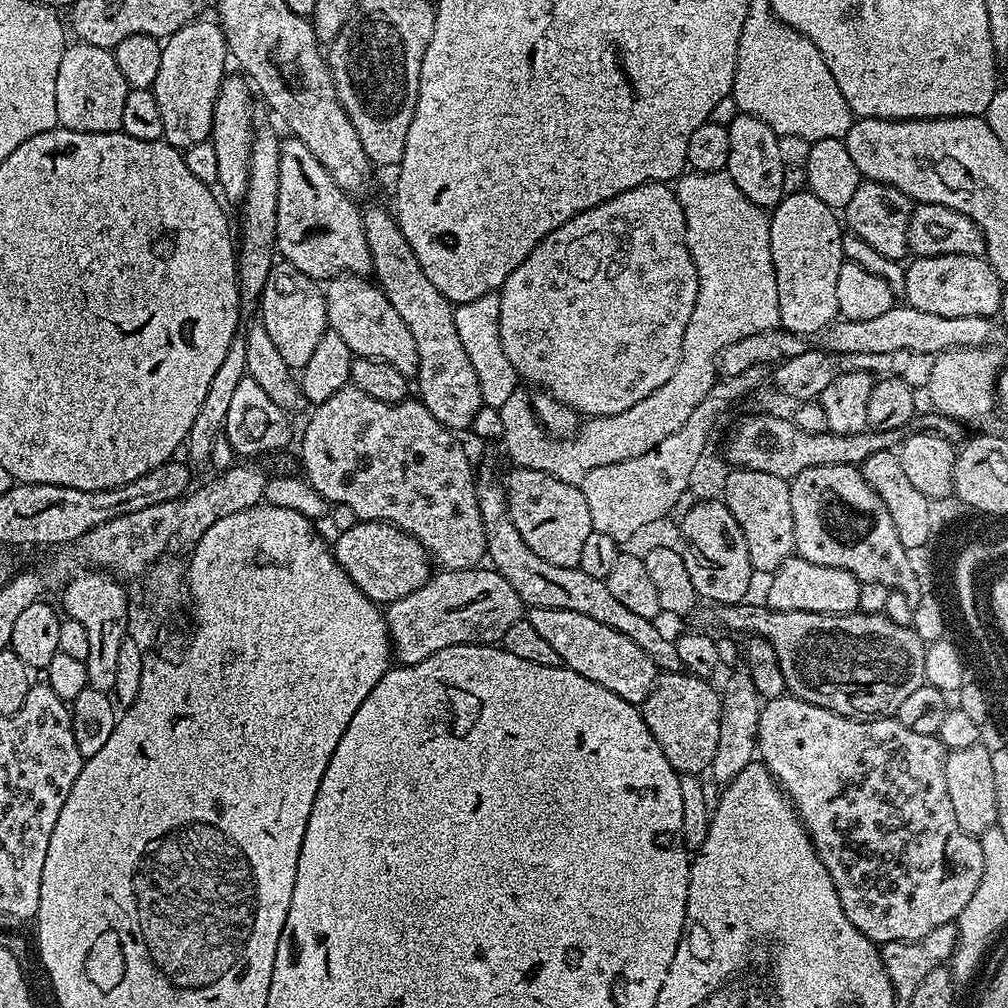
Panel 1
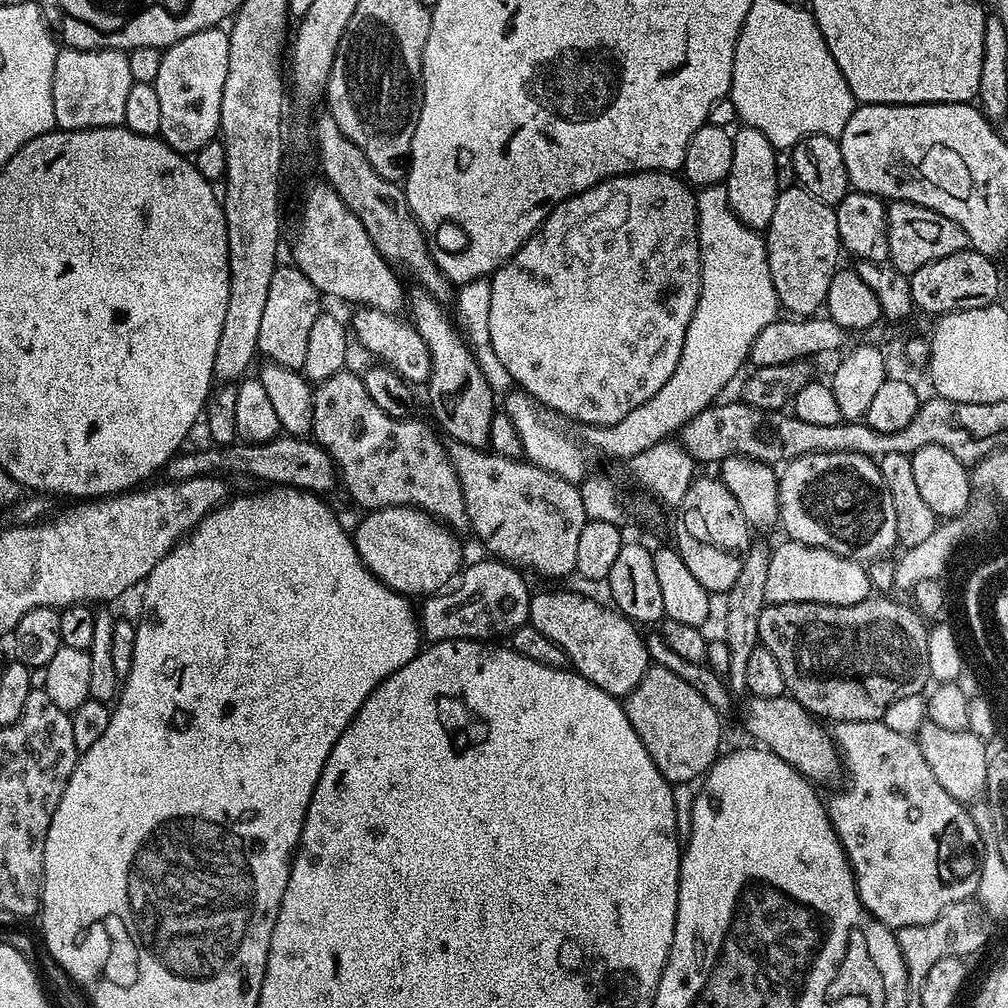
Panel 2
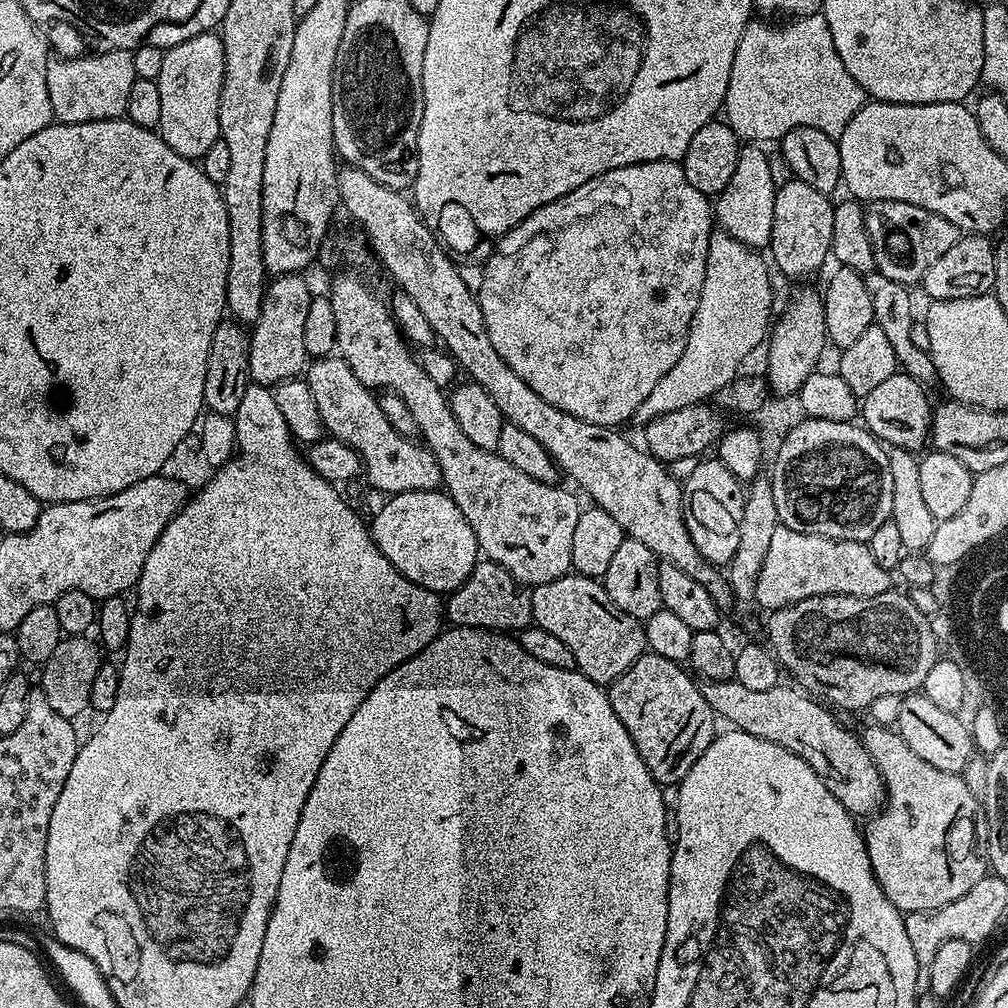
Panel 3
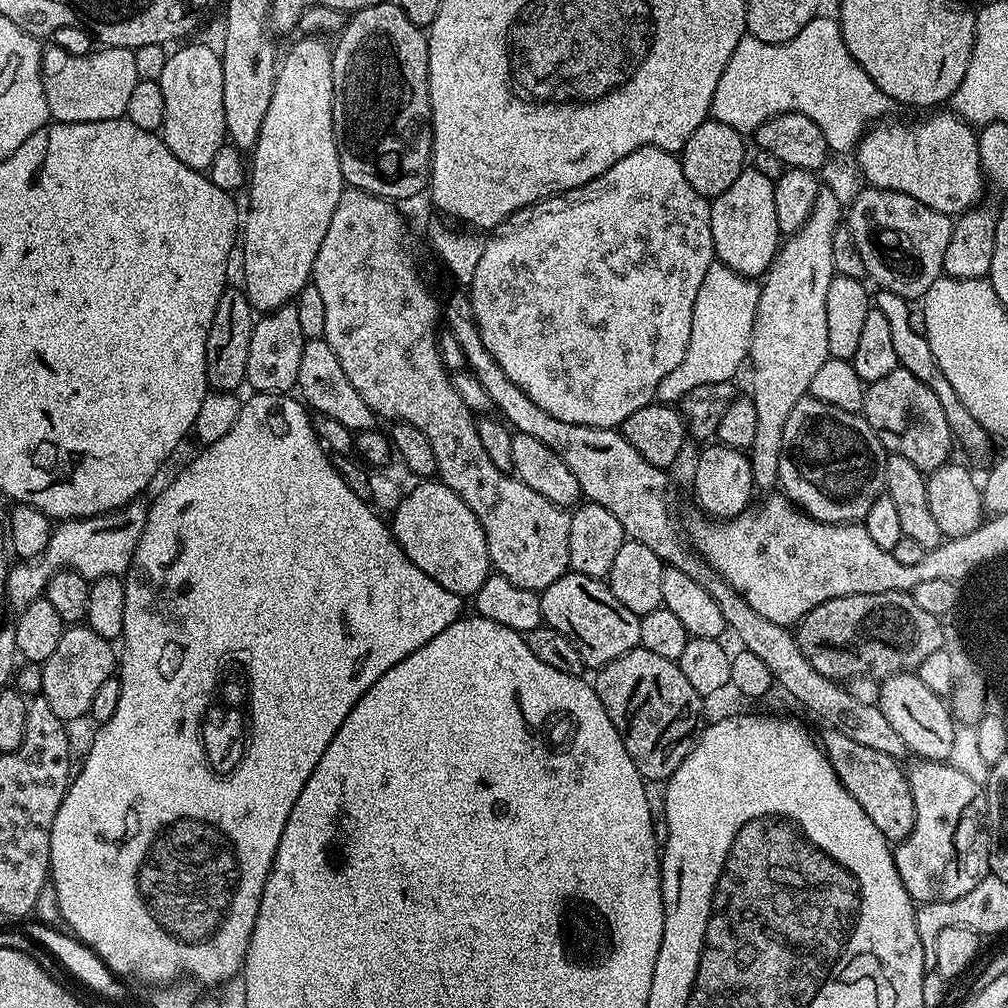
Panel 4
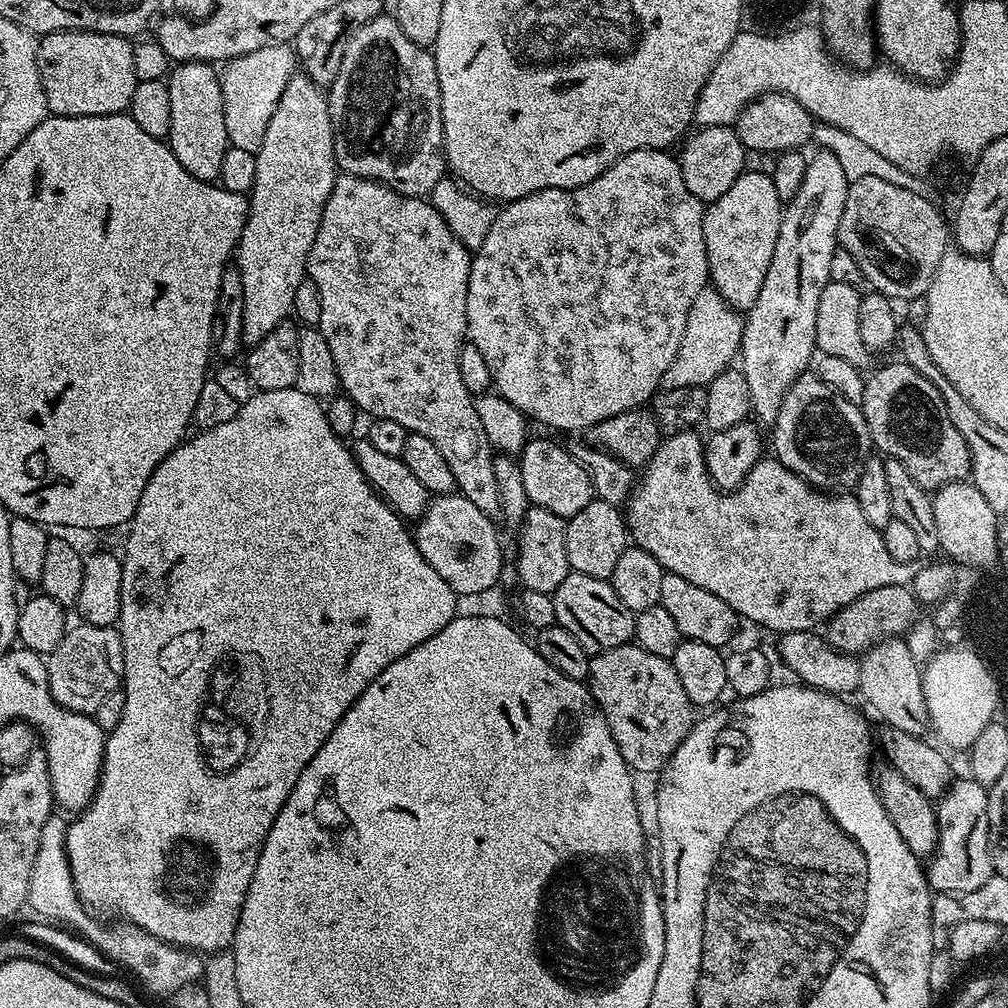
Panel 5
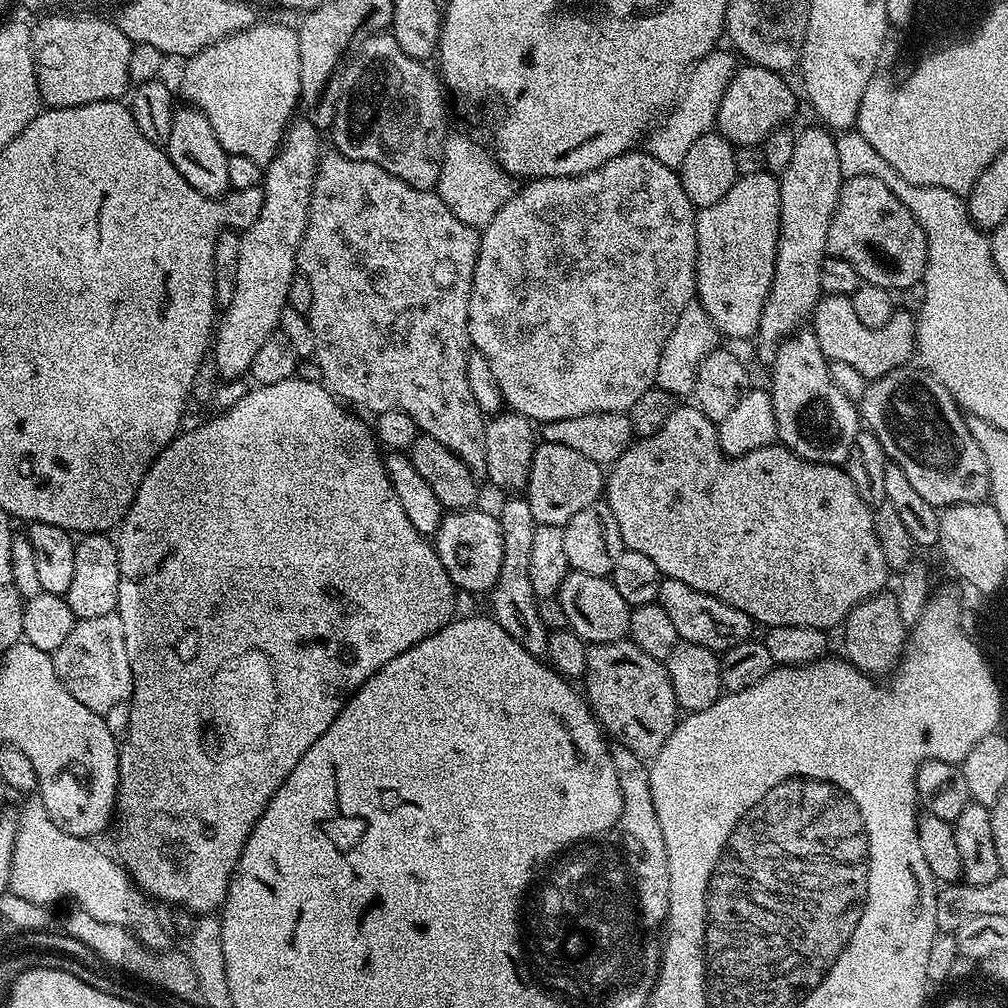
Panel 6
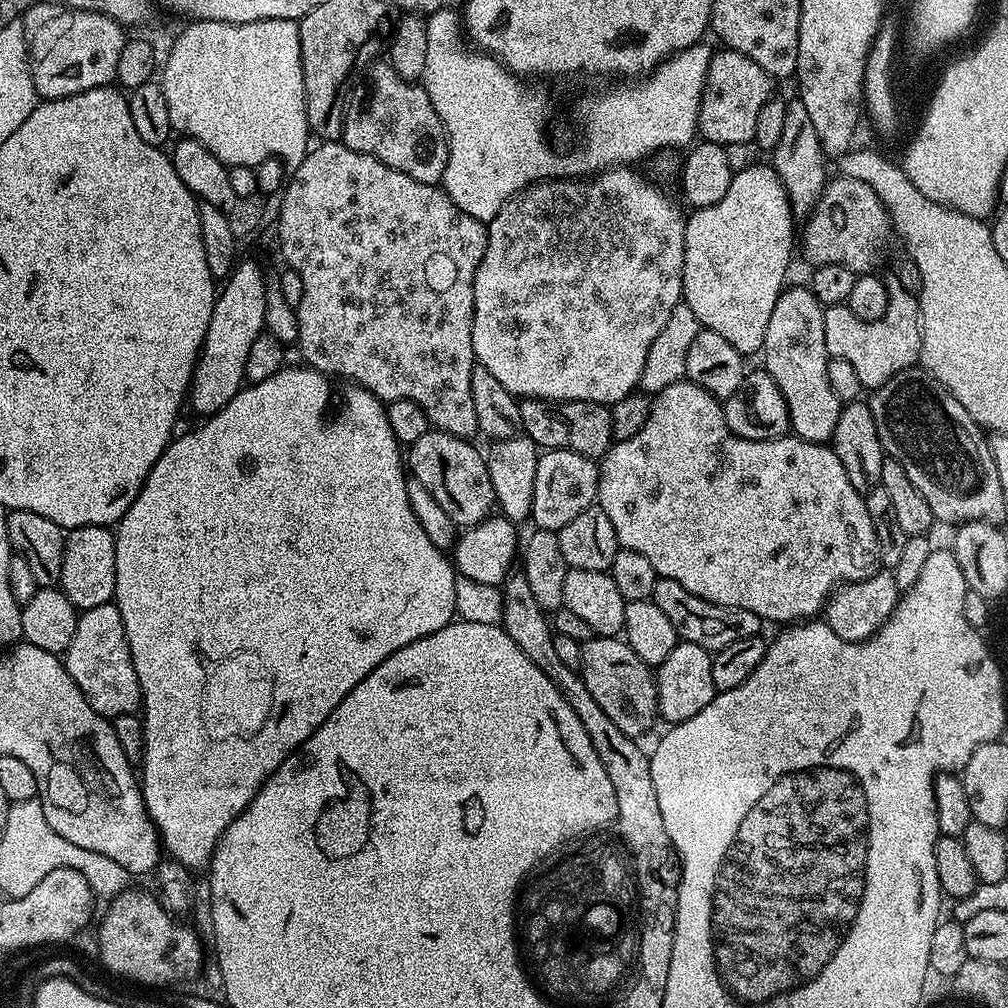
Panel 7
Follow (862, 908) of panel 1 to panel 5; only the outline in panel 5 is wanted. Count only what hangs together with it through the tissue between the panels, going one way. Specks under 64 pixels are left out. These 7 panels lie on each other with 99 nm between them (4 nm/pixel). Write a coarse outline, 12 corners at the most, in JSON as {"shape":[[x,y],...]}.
{"shape":[[957,779],[935,809],[933,893],[994,874],[988,788]]}

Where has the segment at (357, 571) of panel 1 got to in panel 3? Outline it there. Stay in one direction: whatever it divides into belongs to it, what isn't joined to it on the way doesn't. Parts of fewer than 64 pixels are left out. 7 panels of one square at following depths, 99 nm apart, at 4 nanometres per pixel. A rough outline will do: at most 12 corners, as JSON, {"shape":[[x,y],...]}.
{"shape":[[447,491],[397,492],[372,541],[406,579],[451,594],[478,562]]}

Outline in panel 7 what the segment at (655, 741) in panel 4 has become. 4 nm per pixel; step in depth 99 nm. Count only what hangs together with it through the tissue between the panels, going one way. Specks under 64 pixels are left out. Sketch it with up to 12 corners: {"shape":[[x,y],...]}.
{"shape":[[627,640],[582,643],[586,690],[622,734],[657,723],[653,669]]}

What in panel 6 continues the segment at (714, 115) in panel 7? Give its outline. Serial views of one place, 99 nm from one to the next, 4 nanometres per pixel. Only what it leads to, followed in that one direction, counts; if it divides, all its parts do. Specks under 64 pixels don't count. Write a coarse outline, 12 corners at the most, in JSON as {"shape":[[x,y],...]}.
{"shape":[[745,63],[722,94],[715,131],[763,145],[796,112],[779,72]]}

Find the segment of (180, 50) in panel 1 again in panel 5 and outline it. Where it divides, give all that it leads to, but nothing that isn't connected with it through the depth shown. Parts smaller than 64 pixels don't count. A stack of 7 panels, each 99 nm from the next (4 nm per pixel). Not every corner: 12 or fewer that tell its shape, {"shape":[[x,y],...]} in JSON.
{"shape":[[203,60],[166,77],[166,143],[194,178],[219,181],[229,148],[220,76]]}

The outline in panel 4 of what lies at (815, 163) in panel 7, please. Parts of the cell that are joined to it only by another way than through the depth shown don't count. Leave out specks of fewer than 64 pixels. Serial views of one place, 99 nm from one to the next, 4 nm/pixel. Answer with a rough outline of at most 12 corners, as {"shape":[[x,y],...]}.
{"shape":[[820,191],[760,284],[748,360],[753,485],[780,479],[786,418],[826,342],[842,206]]}

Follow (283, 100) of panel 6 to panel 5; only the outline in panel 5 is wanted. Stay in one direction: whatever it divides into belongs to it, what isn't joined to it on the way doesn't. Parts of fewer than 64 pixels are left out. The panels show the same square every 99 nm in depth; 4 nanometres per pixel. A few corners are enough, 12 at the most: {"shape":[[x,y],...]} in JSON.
{"shape":[[271,44],[223,68],[228,143],[255,153],[297,71]]}

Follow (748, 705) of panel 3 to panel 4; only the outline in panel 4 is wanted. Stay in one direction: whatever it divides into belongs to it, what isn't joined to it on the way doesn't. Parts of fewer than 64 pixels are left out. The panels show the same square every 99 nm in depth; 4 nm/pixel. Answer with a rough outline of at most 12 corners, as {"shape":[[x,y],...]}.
{"shape":[[825,727],[834,774],[889,843],[912,833],[901,761]]}

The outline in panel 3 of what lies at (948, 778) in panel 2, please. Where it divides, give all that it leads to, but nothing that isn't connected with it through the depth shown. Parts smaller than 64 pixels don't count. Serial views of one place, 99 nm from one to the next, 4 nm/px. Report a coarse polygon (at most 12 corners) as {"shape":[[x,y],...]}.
{"shape":[[919,690],[895,727],[918,758],[960,774],[972,729]]}

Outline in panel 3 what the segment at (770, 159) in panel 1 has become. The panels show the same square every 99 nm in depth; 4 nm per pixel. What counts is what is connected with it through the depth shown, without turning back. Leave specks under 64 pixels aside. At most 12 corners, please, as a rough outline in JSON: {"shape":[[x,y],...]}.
{"shape":[[741,147],[714,200],[717,225],[747,248],[771,245],[776,186],[767,151]]}

